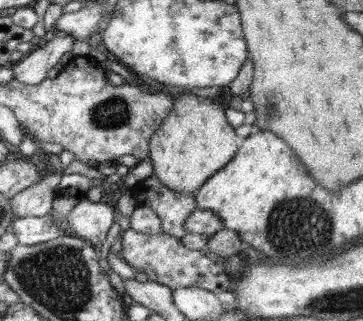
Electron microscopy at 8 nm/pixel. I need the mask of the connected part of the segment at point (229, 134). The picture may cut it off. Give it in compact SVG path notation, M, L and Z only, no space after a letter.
M191 92L175 99L174 108L163 123L164 126L159 126L160 134L150 140L152 175L170 190L182 194L195 194L208 178L235 157L243 142L235 128L226 121L220 103Z

